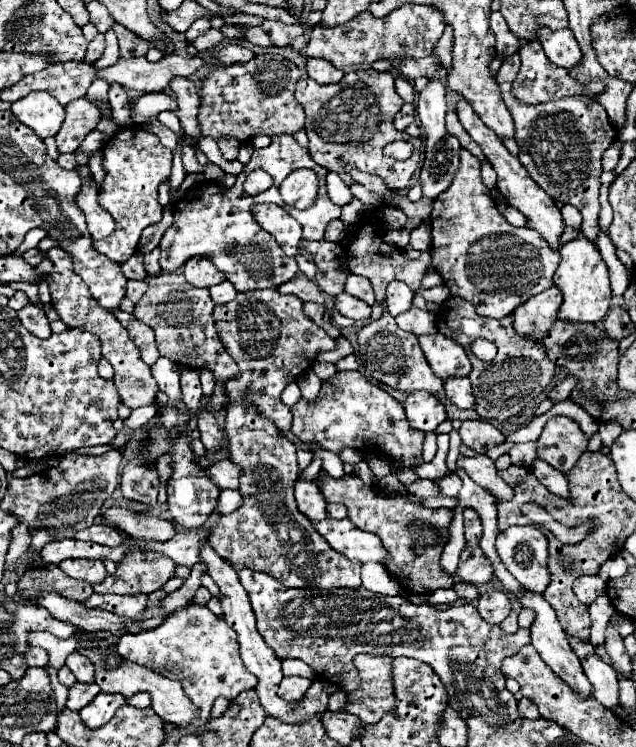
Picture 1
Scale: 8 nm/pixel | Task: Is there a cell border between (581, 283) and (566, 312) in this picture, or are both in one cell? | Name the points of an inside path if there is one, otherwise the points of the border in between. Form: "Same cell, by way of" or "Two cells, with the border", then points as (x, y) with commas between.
Same cell, by way of (579, 299)

